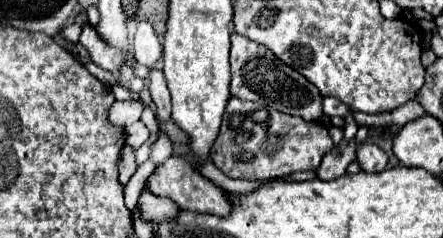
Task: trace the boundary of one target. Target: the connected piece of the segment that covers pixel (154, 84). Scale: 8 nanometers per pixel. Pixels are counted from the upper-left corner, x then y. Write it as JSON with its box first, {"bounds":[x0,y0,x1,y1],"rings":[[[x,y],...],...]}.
{"bounds":[149,68,171,122],"rings":[[[153,68],[151,76],[149,76],[149,92],[157,106],[157,120],[161,120],[161,122],[167,120],[171,116],[171,96],[169,96],[169,88],[165,84],[163,72],[157,68]]]}

